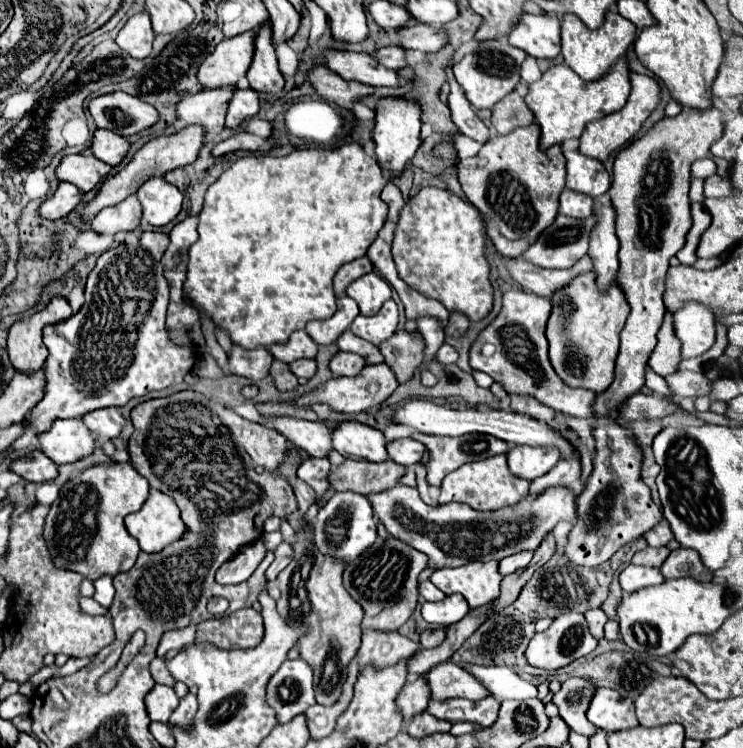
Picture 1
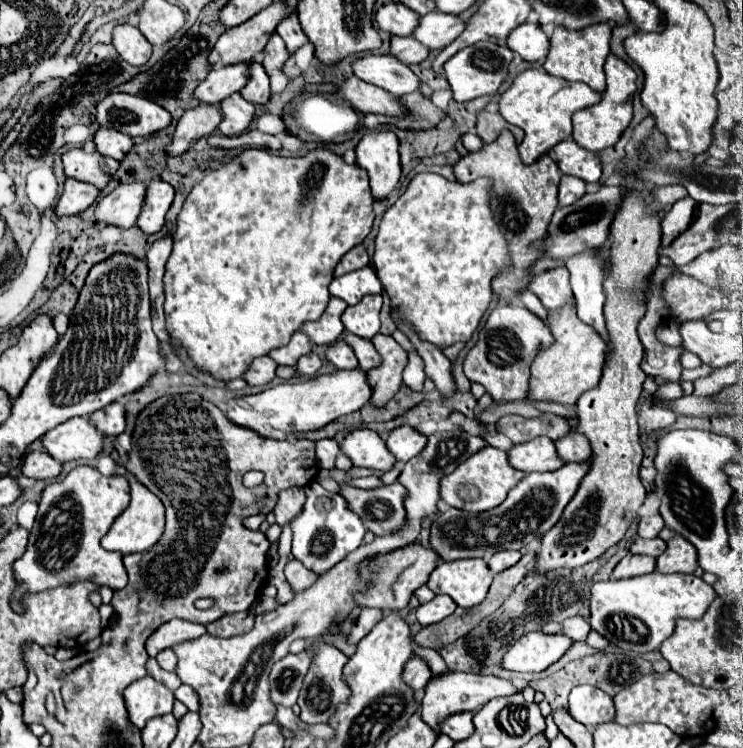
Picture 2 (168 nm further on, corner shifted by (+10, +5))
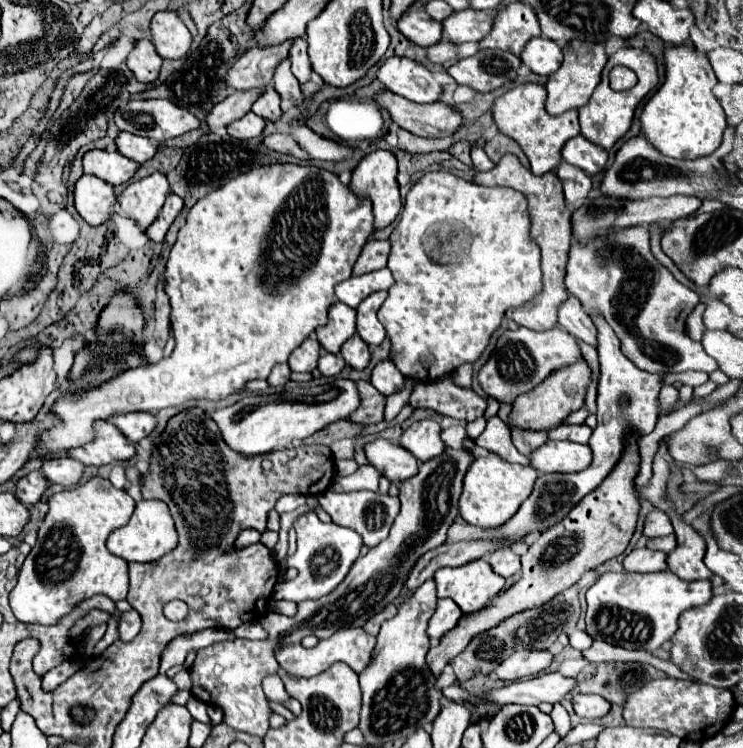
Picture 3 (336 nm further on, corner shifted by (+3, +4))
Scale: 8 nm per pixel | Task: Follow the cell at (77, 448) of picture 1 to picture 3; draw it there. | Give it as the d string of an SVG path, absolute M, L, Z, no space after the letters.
M109 421L97 423L97 439L83 447L69 451L69 455L85 465L109 465L115 461L129 461L135 457L135 445Z

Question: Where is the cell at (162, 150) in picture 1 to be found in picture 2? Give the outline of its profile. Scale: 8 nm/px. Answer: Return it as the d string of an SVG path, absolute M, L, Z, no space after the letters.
M196 106L182 114L182 118L176 124L172 142L164 148L166 156L184 154L188 148L194 146L196 140L202 136L212 134L220 124L220 110L218 106Z

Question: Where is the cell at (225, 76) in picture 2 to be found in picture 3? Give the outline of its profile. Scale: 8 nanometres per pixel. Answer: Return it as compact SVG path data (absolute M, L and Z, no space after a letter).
M293 39L283 41L279 45L255 45L249 51L245 51L237 63L227 73L227 85L231 89L255 89L255 87L267 87L271 85L275 67L289 57Z

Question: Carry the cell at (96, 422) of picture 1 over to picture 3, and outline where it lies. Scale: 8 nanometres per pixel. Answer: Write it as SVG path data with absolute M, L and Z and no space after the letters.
M151 413L115 415L109 421L115 423L123 431L123 435L127 435L127 439L131 439L133 443L139 443L141 439L145 439L155 429L155 425L157 425L155 415L151 415Z

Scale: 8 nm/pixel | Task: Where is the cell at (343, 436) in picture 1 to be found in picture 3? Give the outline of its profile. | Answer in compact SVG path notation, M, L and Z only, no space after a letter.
M375 439L365 447L365 453L369 463L391 483L399 483L417 475L419 461L409 451L405 451L405 447L393 445L387 439Z

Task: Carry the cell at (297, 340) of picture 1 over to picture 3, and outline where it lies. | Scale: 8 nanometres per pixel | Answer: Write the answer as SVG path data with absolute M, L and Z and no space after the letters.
M309 337L301 343L301 347L297 347L291 355L289 355L289 367L291 371L299 371L299 373L311 373L317 367L321 355L321 345L315 337Z

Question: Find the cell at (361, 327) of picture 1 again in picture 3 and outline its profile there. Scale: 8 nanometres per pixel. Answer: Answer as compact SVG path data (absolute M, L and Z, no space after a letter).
M377 291L357 307L357 333L369 345L379 345L385 339L385 327L377 319L377 311L385 299L387 291Z

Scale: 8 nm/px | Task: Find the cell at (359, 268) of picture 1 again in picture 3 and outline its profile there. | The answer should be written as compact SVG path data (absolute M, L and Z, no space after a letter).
M369 239L353 267L353 275L363 275L383 269L387 265L387 257L389 257L389 241Z

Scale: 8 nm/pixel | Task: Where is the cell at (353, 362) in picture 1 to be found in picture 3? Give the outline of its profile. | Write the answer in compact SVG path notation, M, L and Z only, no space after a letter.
M353 335L349 341L343 343L341 355L347 361L347 365L353 367L353 369L365 369L371 361L369 345L359 335Z

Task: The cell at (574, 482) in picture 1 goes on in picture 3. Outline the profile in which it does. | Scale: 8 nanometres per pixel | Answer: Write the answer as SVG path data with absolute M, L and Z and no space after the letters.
M583 423L583 425L559 425L553 427L551 431L547 431L549 439L567 439L567 441L575 441L575 443L587 443L591 437L591 429Z

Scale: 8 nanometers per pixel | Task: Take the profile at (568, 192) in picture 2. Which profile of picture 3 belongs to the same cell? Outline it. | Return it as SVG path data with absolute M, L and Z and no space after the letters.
M561 163L555 169L561 185L563 185L563 195L567 203L575 203L579 199L585 199L591 191L591 179L589 175L579 169L579 167L571 167L569 163Z

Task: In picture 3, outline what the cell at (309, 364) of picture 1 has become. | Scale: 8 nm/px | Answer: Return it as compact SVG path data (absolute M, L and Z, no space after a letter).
M325 353L321 359L319 359L319 371L325 375L325 377L335 377L343 371L345 367L345 359L341 355L333 355L333 353Z

